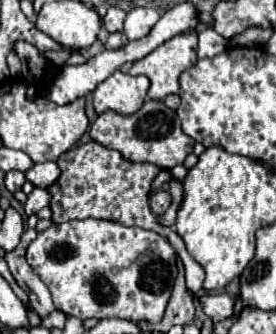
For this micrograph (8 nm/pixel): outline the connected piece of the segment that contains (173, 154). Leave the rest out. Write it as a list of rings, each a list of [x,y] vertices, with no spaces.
[[[145,100],[145,104],[129,116],[123,116],[119,112],[103,112],[93,122],[93,128],[89,130],[89,136],[93,142],[113,148],[123,154],[129,162],[149,162],[163,170],[171,170],[177,164],[183,164],[183,160],[193,152],[195,140],[189,138],[181,130],[181,120],[175,110],[167,108],[159,100]]]

